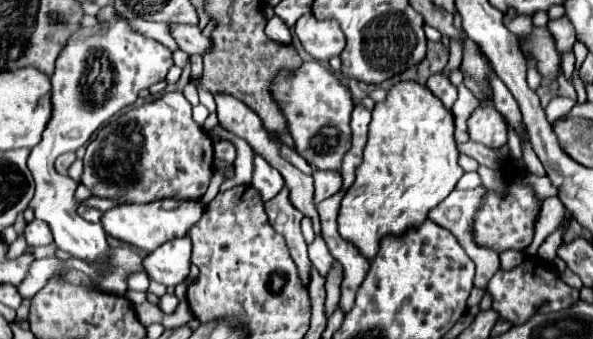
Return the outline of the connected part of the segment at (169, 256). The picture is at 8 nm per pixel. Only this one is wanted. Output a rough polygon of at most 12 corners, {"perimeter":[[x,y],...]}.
{"perimeter":[[176,237],[144,259],[150,279],[178,285],[190,273],[192,241]]}

